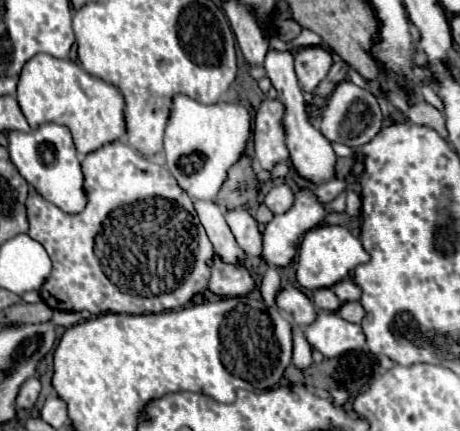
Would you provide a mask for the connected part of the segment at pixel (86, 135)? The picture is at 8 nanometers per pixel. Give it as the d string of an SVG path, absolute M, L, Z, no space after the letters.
M46 53L34 55L34 59L22 67L16 99L32 129L44 123L68 127L80 155L96 151L98 147L116 141L126 133L122 93L114 85L88 75L70 59L56 59Z

